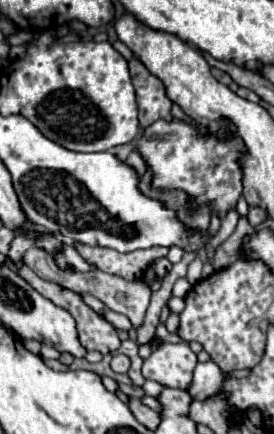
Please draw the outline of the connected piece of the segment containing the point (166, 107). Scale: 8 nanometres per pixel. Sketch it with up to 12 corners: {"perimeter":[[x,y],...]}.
{"perimeter":[[137,58],[129,62],[139,124],[171,120],[163,82]]}

